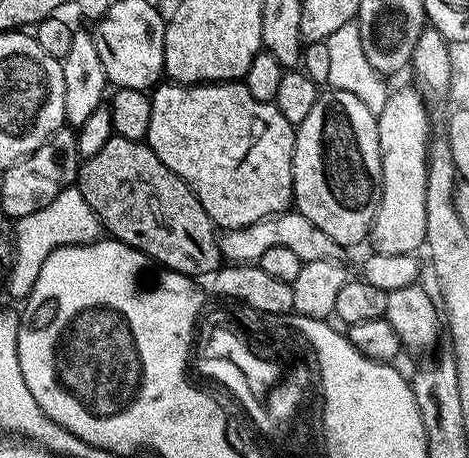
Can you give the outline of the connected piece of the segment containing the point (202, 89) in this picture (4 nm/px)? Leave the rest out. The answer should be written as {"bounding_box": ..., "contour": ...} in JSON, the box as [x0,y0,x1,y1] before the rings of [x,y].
{"bounding_box":[146,81,296,230],"contour":[[[210,81],[199,85],[182,85],[179,83],[160,83],[151,90],[152,106],[150,107],[150,127],[146,144],[174,171],[174,175],[181,177],[189,187],[192,194],[198,199],[201,207],[208,212],[208,216],[221,230],[241,229],[247,225],[259,225],[265,219],[271,219],[287,210],[293,204],[292,196],[292,156],[294,155],[294,143],[296,142],[296,129],[278,111],[278,107],[271,101],[259,101],[250,95],[250,91],[240,81]]]}

